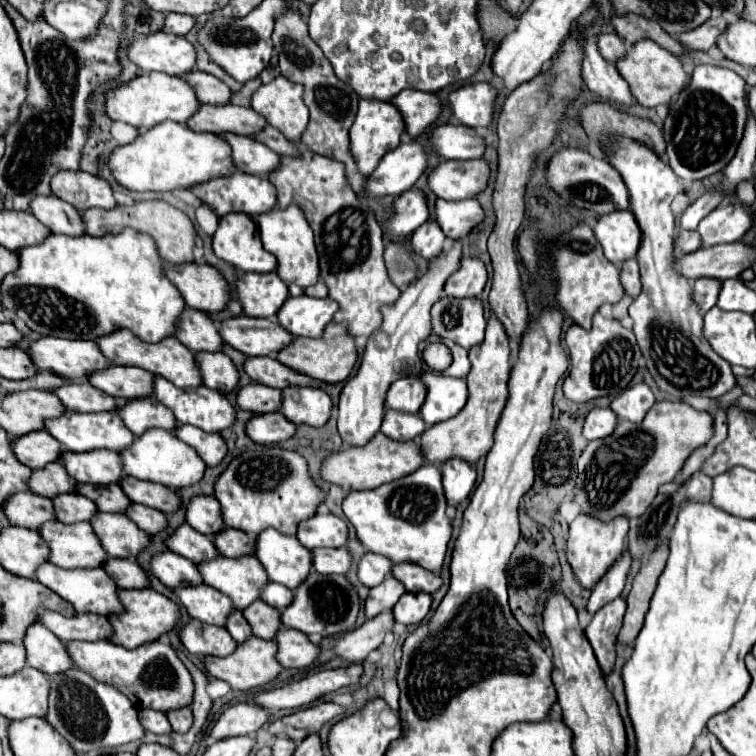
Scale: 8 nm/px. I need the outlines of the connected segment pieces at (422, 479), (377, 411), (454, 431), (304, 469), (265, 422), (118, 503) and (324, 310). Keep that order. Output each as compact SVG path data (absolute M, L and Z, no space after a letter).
M424 464L416 472L382 484L380 488L350 492L342 504L346 518L352 522L360 542L370 552L382 554L394 564L412 562L432 572L440 572L452 538L452 524L446 516L446 506L442 474L432 464Z
M456 240L456 244L442 258L430 260L430 270L422 278L412 282L392 306L386 306L382 310L384 322L370 336L358 372L352 376L352 380L346 382L340 394L338 434L346 446L364 446L366 442L370 442L380 430L384 418L384 396L390 384L398 378L420 374L422 358L418 356L418 344L432 332L430 308L436 300L440 300L440 290L444 288L446 278L460 266L460 258L462 244L460 240Z
M490 316L486 338L480 342L480 346L474 346L470 350L470 362L472 368L468 372L468 390L470 398L456 414L456 418L450 418L448 422L438 422L436 426L430 426L420 436L420 448L428 462L444 462L448 458L462 458L470 464L474 464L480 456L486 456L492 448L492 434L500 420L500 414L508 400L508 376L510 376L510 346L508 336L504 334L504 326L500 326L500 320L496 316Z
M264 446L260 450L248 450L236 456L220 474L214 490L214 496L222 504L224 524L228 528L244 530L254 536L266 528L296 536L298 522L312 518L316 514L316 508L326 498L326 492L314 484L306 458L298 452L278 446Z
M280 412L256 414L246 426L246 434L256 444L278 444L292 438L294 432L296 432L296 424L292 424Z
M82 484L76 490L82 496L88 496L92 502L96 502L100 512L118 512L124 514L130 506L130 498L120 490L120 486L94 486L94 484Z
M288 298L278 312L278 322L292 332L294 336L320 338L324 334L326 324L332 322L338 312L338 302L332 298Z

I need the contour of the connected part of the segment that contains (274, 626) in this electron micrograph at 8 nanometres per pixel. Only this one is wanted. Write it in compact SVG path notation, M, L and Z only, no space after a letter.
M256 600L252 606L248 606L246 610L242 610L242 614L248 620L248 624L252 626L254 636L258 636L262 640L274 640L276 632L282 626L280 612L274 610L272 606L268 606L262 600Z

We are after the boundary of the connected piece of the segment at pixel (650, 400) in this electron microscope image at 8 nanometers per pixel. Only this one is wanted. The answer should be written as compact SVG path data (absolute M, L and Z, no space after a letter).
M640 382L632 388L626 388L612 404L610 408L618 414L620 420L630 420L630 422L642 422L644 414L652 408L656 402L652 390L648 384Z

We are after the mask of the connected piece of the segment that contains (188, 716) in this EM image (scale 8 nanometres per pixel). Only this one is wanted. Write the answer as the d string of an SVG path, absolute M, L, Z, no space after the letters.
M178 708L178 710L170 710L168 714L168 720L170 720L170 724L172 724L172 730L174 732L180 732L180 734L184 734L184 732L188 732L190 730L190 726L192 726L192 710L190 708Z

